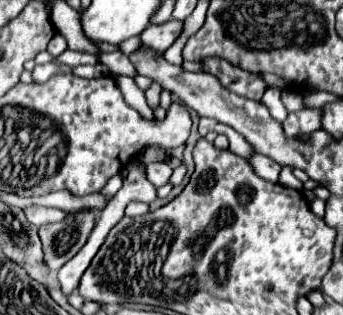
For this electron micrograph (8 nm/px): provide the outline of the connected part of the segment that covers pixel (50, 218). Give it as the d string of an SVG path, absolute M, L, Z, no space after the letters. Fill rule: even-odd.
M31 206L31 208L25 208L25 216L31 224L35 226L43 226L47 222L59 222L59 220L65 220L65 212L63 210L57 210L57 208L39 208L39 206Z

